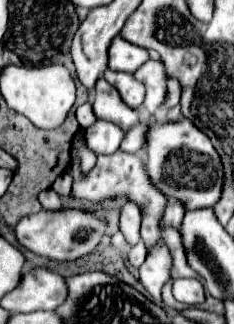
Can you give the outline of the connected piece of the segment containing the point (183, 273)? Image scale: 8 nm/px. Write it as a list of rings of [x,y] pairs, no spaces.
[[[118,151],[118,153],[112,153],[112,155],[98,155],[98,161],[94,165],[94,169],[82,177],[78,171],[72,173],[74,177],[74,185],[72,185],[72,191],[76,197],[80,199],[86,199],[90,203],[104,203],[104,201],[110,201],[110,199],[118,199],[118,197],[124,197],[132,203],[136,203],[142,211],[142,241],[146,245],[146,249],[152,249],[158,241],[164,241],[166,247],[170,247],[170,253],[172,253],[172,267],[170,267],[170,281],[164,285],[162,289],[162,299],[164,299],[164,305],[166,307],[182,307],[182,303],[178,303],[174,297],[172,297],[172,281],[178,279],[178,277],[196,277],[196,273],[190,269],[190,265],[186,263],[186,255],[184,255],[184,249],[182,249],[182,243],[180,243],[180,235],[174,227],[160,227],[160,219],[162,219],[162,209],[166,207],[168,199],[158,193],[150,181],[146,181],[146,175],[144,175],[144,167],[142,167],[142,159],[136,157],[136,155],[130,155],[130,153],[124,153],[124,151]]]

